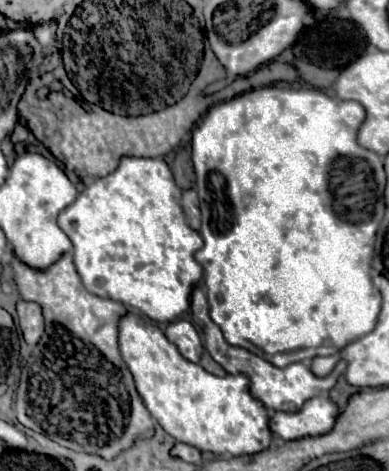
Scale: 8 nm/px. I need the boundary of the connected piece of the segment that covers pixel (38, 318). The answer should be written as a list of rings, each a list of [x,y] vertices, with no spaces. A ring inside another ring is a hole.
[[[18,301],[18,317],[20,317],[20,329],[26,343],[36,345],[44,335],[44,317],[40,305]]]

